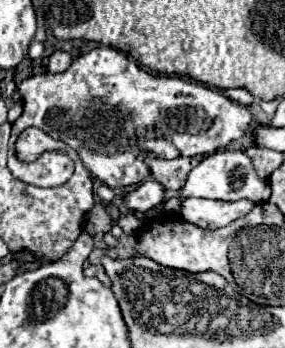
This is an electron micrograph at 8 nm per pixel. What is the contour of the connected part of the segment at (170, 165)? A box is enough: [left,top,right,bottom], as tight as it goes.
[141,152,201,190]

